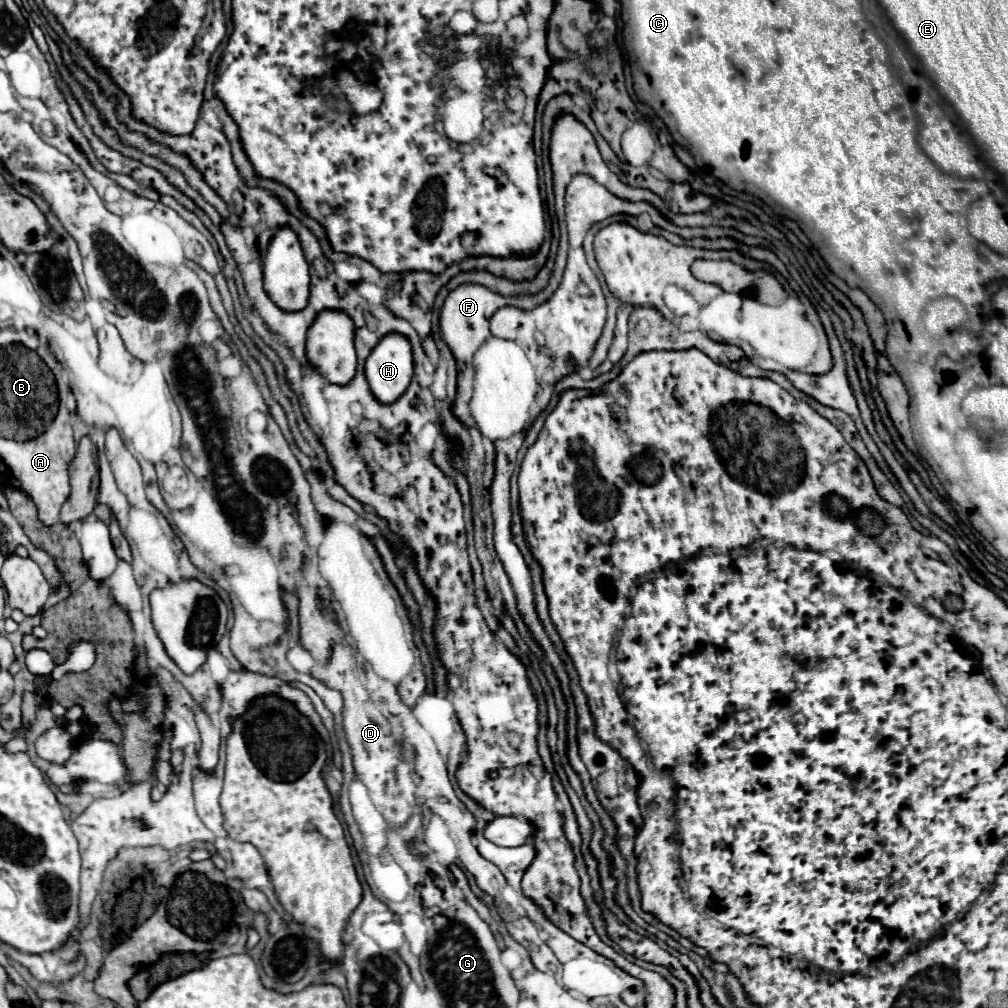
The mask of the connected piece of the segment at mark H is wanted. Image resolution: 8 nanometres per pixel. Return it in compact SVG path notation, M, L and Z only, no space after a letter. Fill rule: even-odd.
M386 334L366 358L366 378L372 394L384 402L396 402L408 388L414 374L412 346L406 336Z

